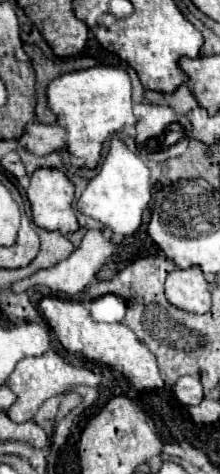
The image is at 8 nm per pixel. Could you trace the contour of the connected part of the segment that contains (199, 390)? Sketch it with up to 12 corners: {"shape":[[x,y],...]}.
{"shape":[[180,377],[174,395],[186,407],[204,399],[198,377]]}

